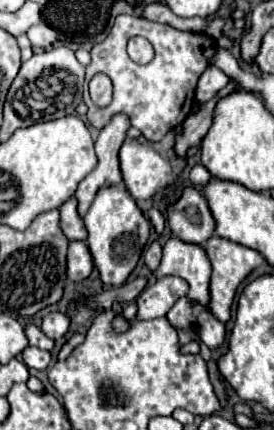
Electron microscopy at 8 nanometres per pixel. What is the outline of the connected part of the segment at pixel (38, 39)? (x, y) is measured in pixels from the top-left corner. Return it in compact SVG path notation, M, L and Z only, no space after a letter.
M47 23L33 25L33 27L27 31L27 37L29 37L31 45L33 45L33 47L39 47L39 49L45 49L45 47L49 47L51 43L57 41L55 29L51 29Z

